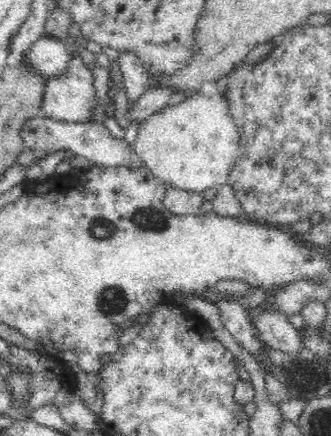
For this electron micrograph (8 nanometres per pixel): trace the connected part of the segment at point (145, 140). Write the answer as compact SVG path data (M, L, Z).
M194 93L180 97L138 124L136 141L132 146L150 171L169 187L203 193L206 189L218 188L229 183L230 172L240 155L240 139L238 127L234 125L228 111L228 103L222 95L224 94L217 93L208 97Z

